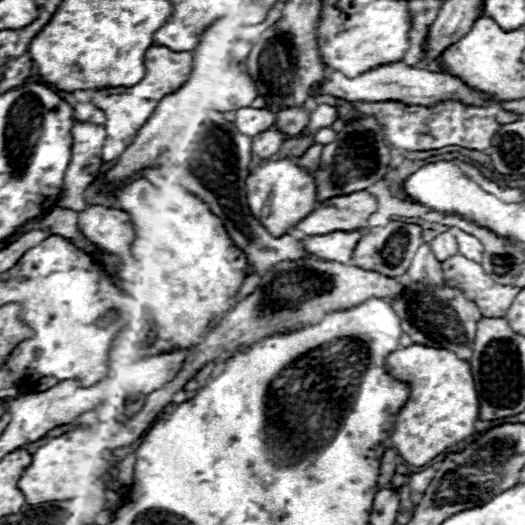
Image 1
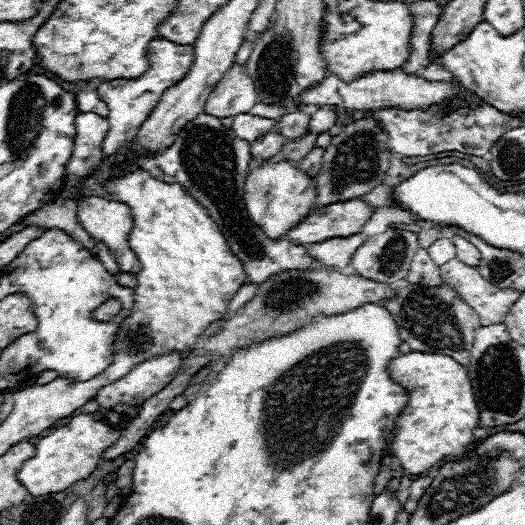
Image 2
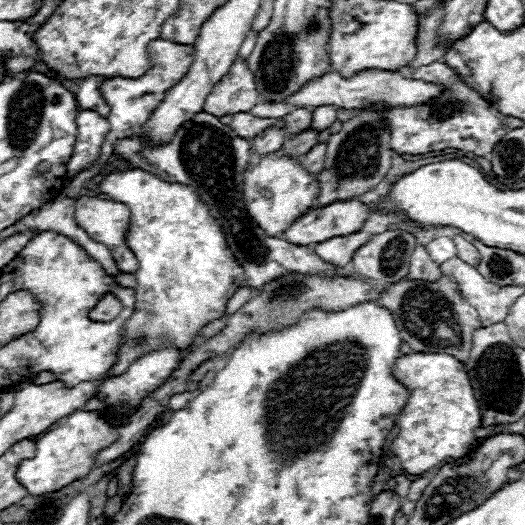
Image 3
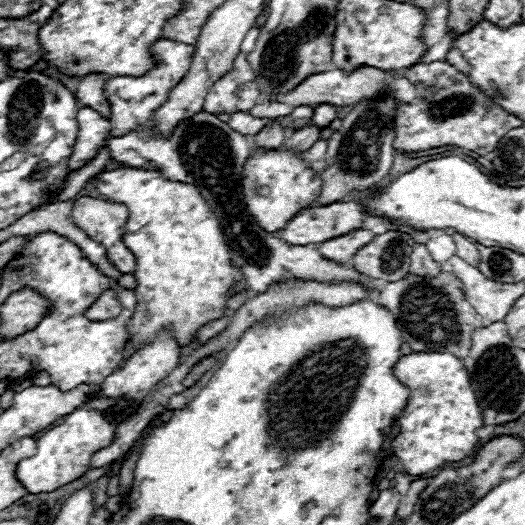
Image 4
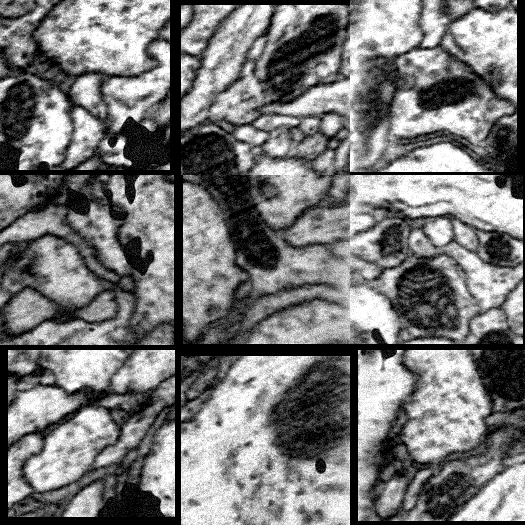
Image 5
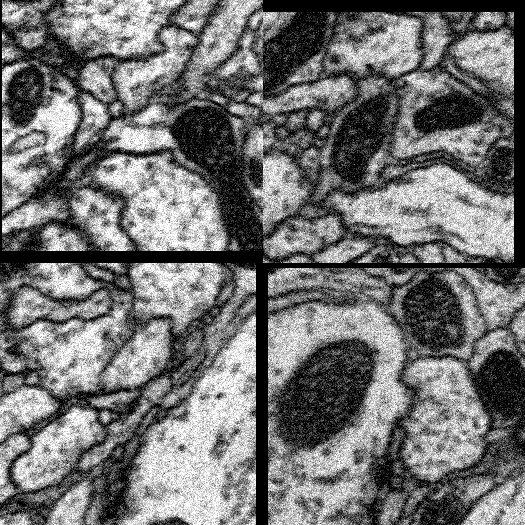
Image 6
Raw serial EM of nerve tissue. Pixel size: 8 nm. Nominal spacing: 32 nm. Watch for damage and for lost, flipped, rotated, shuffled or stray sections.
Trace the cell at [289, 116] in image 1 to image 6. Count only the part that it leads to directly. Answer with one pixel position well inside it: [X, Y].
[294, 122]

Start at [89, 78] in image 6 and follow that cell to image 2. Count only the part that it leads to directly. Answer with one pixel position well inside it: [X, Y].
[87, 102]

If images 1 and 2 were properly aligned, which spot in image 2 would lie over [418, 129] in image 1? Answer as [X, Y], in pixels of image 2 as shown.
[416, 136]

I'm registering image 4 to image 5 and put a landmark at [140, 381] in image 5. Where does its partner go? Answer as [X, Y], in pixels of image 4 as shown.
[133, 382]

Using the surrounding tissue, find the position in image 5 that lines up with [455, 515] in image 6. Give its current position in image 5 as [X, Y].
[458, 498]

